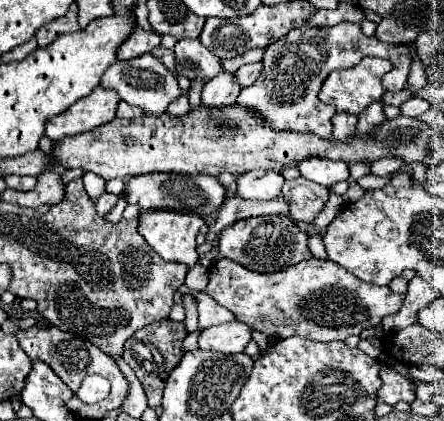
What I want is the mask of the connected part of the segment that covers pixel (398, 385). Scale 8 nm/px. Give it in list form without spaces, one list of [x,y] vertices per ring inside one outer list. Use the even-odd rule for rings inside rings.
[[[381,365],[379,377],[383,379],[383,385],[377,393],[381,401],[389,405],[395,405],[399,401],[407,401],[407,403],[415,401],[415,383],[411,383],[407,377],[403,377],[401,373],[393,371],[387,365]]]

